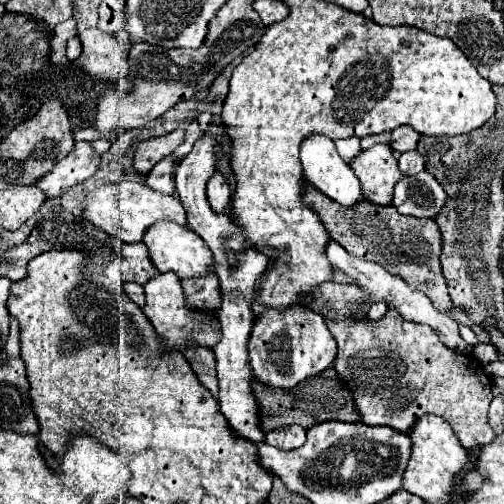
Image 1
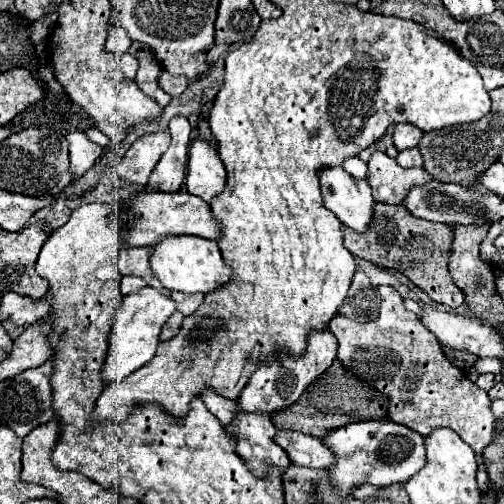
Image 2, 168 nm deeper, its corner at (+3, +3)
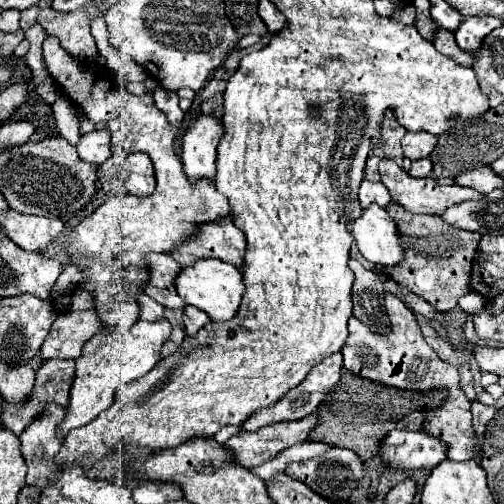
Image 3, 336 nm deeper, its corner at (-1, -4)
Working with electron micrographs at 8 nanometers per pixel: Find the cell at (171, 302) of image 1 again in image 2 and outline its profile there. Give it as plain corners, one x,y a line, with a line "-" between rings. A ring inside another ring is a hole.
144,286
140,292
134,292
124,298
120,310
112,320
112,334
110,334
110,350
106,358
106,368
102,372
108,384
124,380
134,370
142,368
154,358
154,352
160,342
160,330
164,322
174,314
174,300
152,286

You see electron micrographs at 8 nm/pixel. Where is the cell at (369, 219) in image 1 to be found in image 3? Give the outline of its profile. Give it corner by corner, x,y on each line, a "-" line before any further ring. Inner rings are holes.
390,203
388,213
396,221
402,245
406,247
404,261
398,267
388,269
390,277
402,287
426,299
436,311
454,309
458,297
470,293
468,281
470,281
472,259
476,255
476,247
482,235
456,229
436,215
408,213
406,209
398,207
398,203

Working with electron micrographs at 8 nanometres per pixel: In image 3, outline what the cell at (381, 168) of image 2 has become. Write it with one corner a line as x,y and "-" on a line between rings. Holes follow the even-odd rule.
382,159
380,161
380,177
382,183
388,187
392,199
396,203
400,203
406,211
410,213
430,213
430,215
438,215
442,211
446,211
446,207
462,203
462,201
470,201
470,199
482,199
484,193
474,191
472,187
460,187
460,185
438,185
434,179
426,177
426,179
414,179
410,177
406,171
402,171
392,159

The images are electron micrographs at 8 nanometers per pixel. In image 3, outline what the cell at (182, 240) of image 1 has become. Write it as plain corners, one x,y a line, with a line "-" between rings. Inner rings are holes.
202,259
190,267
184,267
176,277
178,295
188,305
194,305
202,309
204,313
208,313
212,321
228,321
230,317
234,317
238,313
244,289
246,285
244,285
244,277
240,269
236,269
230,263
218,261
218,259

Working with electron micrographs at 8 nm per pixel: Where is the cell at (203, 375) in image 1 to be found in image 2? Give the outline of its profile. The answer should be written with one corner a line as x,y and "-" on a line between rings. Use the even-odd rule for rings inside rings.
174,312
174,314
168,318
168,322
164,324
164,328
162,328
162,336
174,336
176,332
180,332
182,320
184,320
184,316
182,316
180,312

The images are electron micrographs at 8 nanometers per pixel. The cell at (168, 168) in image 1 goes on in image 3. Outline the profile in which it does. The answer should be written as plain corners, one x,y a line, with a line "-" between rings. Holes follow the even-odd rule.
156,87
154,93
152,93
152,97
156,101
156,107
168,115
170,123
180,123
184,119
182,109
178,107
178,95
176,95
176,91
166,91
164,87

